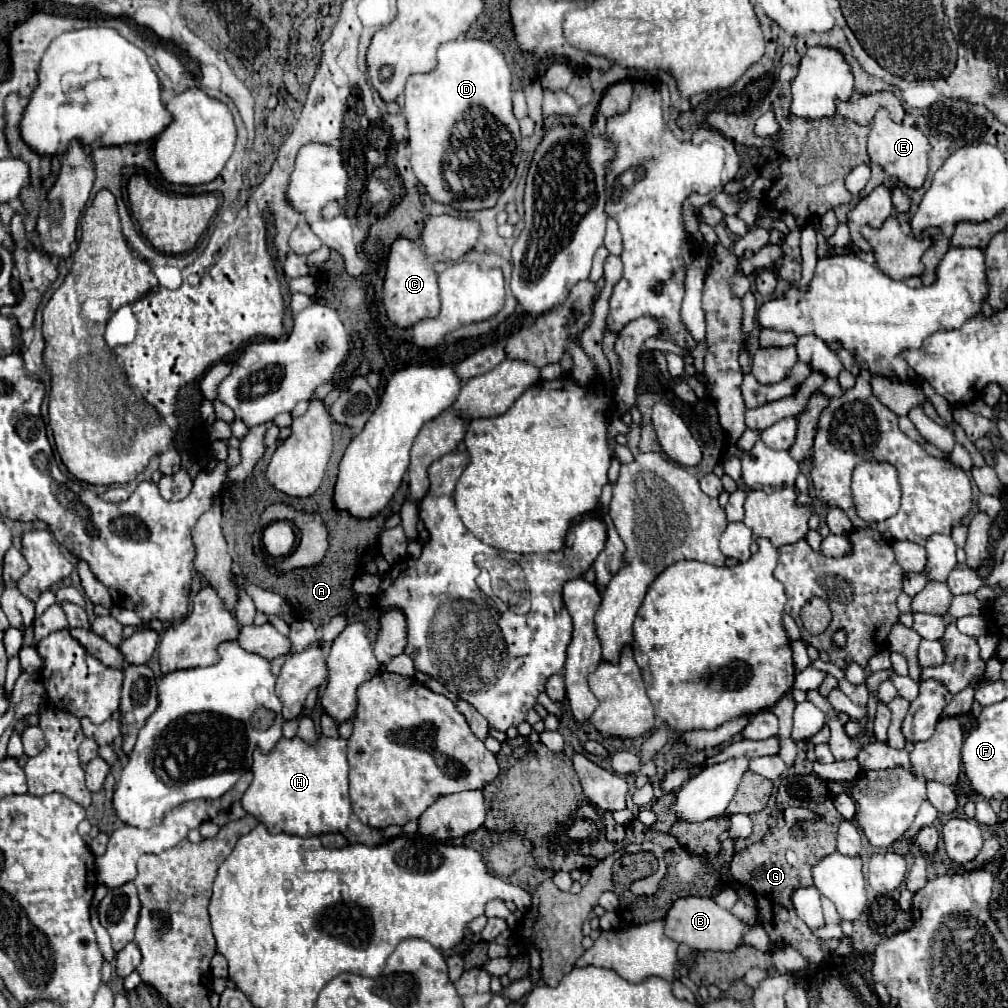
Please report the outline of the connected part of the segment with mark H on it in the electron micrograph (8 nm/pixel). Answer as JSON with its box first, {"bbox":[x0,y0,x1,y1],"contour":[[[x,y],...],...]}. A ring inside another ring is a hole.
{"bbox":[242,735,388,843],"contour":[[[320,735],[316,743],[306,743],[300,737],[282,737],[270,753],[262,753],[260,749],[254,751],[252,773],[254,781],[242,797],[242,807],[246,813],[256,815],[256,819],[260,819],[268,827],[268,831],[290,833],[298,837],[340,833],[348,839],[348,843],[388,843],[382,831],[364,825],[352,813],[348,797],[346,739],[330,739]]]}

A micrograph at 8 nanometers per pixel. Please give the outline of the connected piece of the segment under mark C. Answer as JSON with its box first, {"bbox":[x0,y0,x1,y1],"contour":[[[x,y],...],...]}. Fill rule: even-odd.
{"bbox":[384,237,440,327],"contour":[[[398,237],[392,243],[388,255],[388,271],[384,277],[384,307],[388,319],[394,321],[398,327],[412,327],[420,319],[440,313],[440,289],[436,281],[436,271],[422,247],[406,237]]]}

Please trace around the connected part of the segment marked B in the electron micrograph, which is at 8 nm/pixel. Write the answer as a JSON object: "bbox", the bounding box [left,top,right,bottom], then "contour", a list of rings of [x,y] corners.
{"bbox":[666,897,754,953],"contour":[[[704,897],[678,899],[666,915],[668,937],[698,951],[726,951],[726,953],[734,951],[744,943],[744,935],[752,927],[754,925],[738,919],[728,909],[722,909],[712,899],[704,899]]]}

